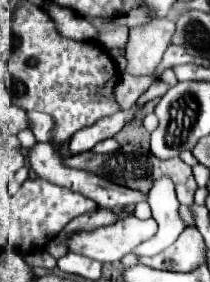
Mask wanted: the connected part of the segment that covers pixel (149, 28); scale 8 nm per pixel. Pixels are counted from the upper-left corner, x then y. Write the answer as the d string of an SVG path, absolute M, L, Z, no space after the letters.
M156 18L130 30L128 40L128 74L152 74L160 64L166 48L172 44L176 24L168 18Z

